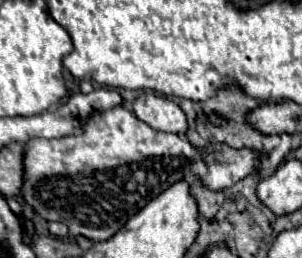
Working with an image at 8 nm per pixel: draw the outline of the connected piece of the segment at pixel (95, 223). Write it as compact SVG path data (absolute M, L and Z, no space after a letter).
M123 106L111 108L103 114L97 114L85 124L85 132L79 136L65 136L57 140L33 138L25 150L25 180L23 180L23 198L29 206L35 208L45 220L57 220L69 226L69 236L87 236L93 242L111 238L131 216L135 216L147 202L157 198L175 182L181 182L189 176L203 182L209 190L225 190L235 182L243 180L255 172L265 158L251 148L231 148L221 142L207 144L203 148L191 146L187 140L181 140L177 134L157 132L133 112Z

